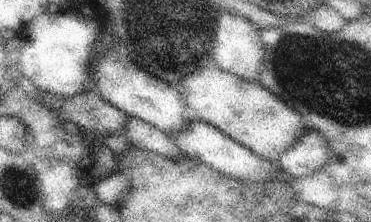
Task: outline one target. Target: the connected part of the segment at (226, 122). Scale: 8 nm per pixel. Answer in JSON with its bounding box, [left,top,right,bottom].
[182,65,313,162]

